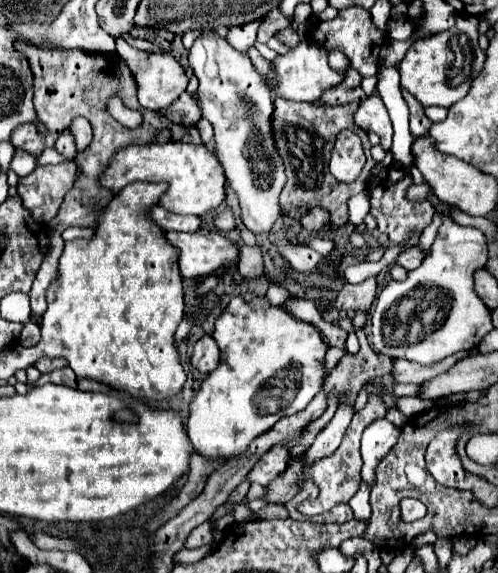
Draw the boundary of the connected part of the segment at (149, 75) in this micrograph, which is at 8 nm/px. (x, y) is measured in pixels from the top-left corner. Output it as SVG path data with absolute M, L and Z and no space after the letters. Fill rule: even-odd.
M116 39L116 53L122 57L122 61L128 65L134 81L136 81L136 89L138 89L138 101L142 107L158 111L160 107L168 107L170 103L174 103L174 99L178 99L178 95L182 91L186 91L186 83L188 77L184 73L184 69L180 67L178 61L174 61L172 55L166 53L152 53L152 51L140 51L136 47L130 47L124 39ZM150 53L150 65L146 65L146 57Z

